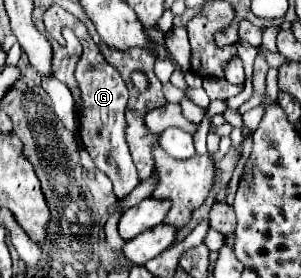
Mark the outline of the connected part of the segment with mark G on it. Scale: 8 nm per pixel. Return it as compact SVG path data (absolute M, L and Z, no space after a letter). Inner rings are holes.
M83 36L83 54L75 68L75 80L79 88L81 98L81 112L79 112L79 134L83 144L87 146L87 152L91 154L95 166L109 176L113 182L113 190L117 198L127 196L137 184L137 168L131 160L129 146L125 142L125 104L127 104L127 86L121 78L121 74L105 62L103 54L99 52L97 44L91 40L91 36ZM87 66L93 66L95 70L89 72Z

